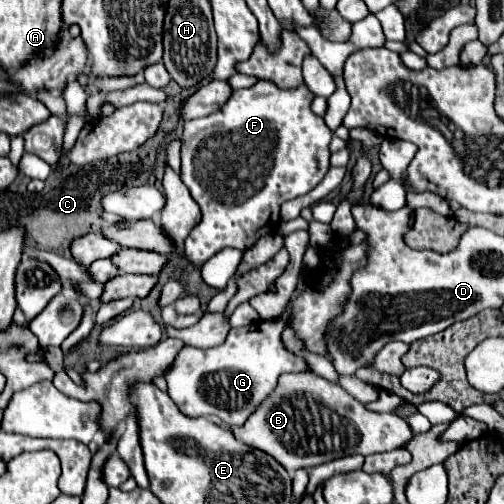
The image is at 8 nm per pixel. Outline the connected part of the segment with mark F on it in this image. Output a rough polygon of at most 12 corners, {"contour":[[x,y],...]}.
{"contour":[[305,86],[187,120],[193,266],[249,250],[329,170]]}

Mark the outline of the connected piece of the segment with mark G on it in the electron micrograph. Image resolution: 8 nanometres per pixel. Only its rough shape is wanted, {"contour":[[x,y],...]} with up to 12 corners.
{"contour":[[285,322],[183,346],[167,374],[183,414],[241,426],[285,372]]}

